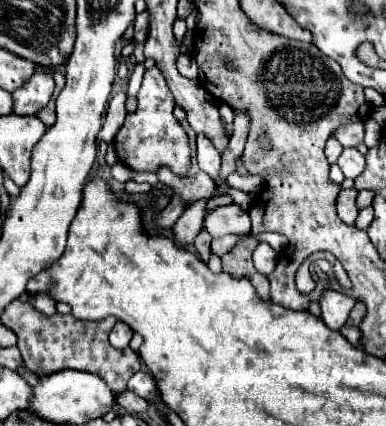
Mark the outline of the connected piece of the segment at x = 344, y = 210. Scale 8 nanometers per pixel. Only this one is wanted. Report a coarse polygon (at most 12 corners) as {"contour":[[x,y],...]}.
{"contour":[[354,188],[342,190],[336,200],[337,214],[354,226],[358,212]]}

